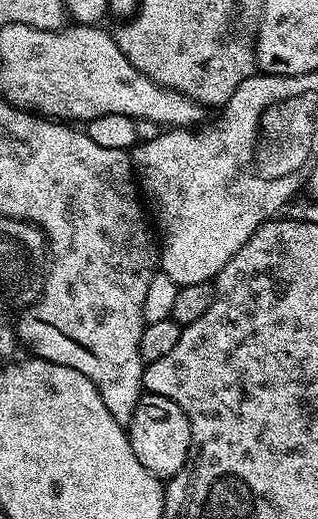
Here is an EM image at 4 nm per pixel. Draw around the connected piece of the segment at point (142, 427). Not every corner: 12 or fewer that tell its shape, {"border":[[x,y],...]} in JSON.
{"border":[[144,393],[126,431],[156,478],[181,472],[191,429],[165,396]]}

